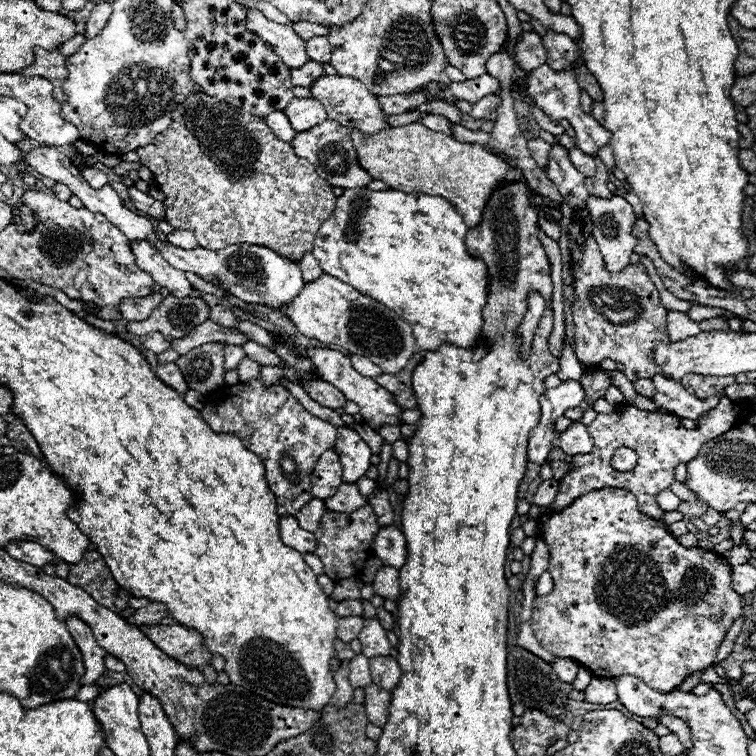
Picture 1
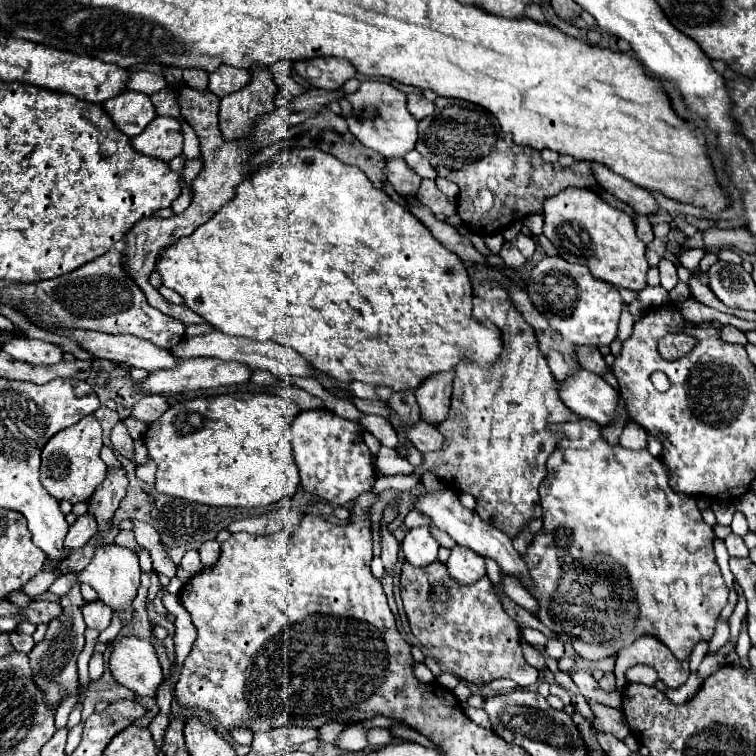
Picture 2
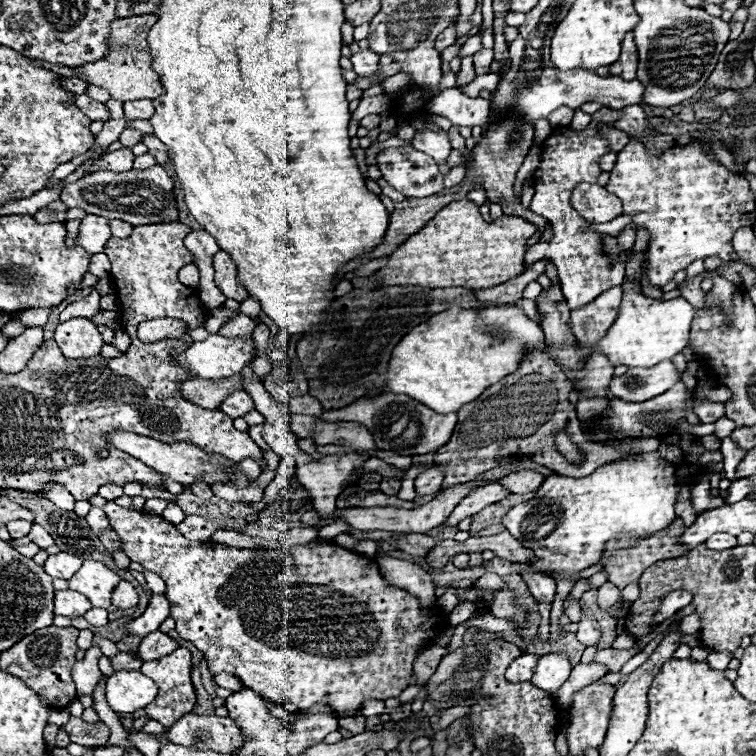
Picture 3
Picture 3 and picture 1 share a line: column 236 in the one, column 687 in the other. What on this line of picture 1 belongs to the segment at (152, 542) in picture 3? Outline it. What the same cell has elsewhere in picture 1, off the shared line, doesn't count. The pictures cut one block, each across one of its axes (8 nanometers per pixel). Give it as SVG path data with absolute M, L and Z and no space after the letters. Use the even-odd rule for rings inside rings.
M602 488L594 490L590 494L584 494L582 498L576 498L570 506L566 506L562 512L548 512L538 520L538 536L542 536L550 548L550 564L548 572L554 580L554 590L546 596L538 596L534 600L534 612L532 612L532 630L536 640L554 656L570 658L582 666L588 668L590 674L602 676L602 678L616 678L616 676L636 676L642 682L646 682L656 692L668 694L674 688L678 688L692 672L704 670L710 664L714 664L716 652L720 642L724 640L728 628L732 622L742 614L742 596L734 592L732 588L732 568L730 564L716 552L704 552L700 548L684 548L662 522L656 522L648 516L644 516L638 510L638 502L632 492L620 490L620 488Z

